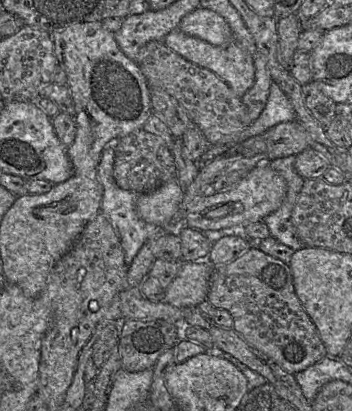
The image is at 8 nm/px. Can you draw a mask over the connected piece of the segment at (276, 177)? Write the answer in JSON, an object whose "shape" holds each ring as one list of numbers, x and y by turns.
{"shape":[[261,160,230,189,195,198,186,210,185,226,204,232,263,221,267,215,281,206,287,193,285,179,270,167,270,161]]}

